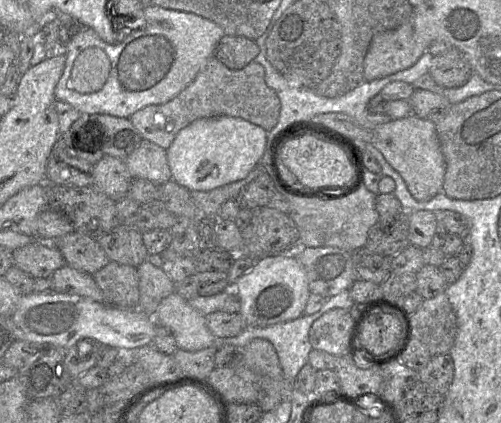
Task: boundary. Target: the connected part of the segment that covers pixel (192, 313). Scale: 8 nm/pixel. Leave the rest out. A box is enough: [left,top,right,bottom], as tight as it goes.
[154,291,215,351]

